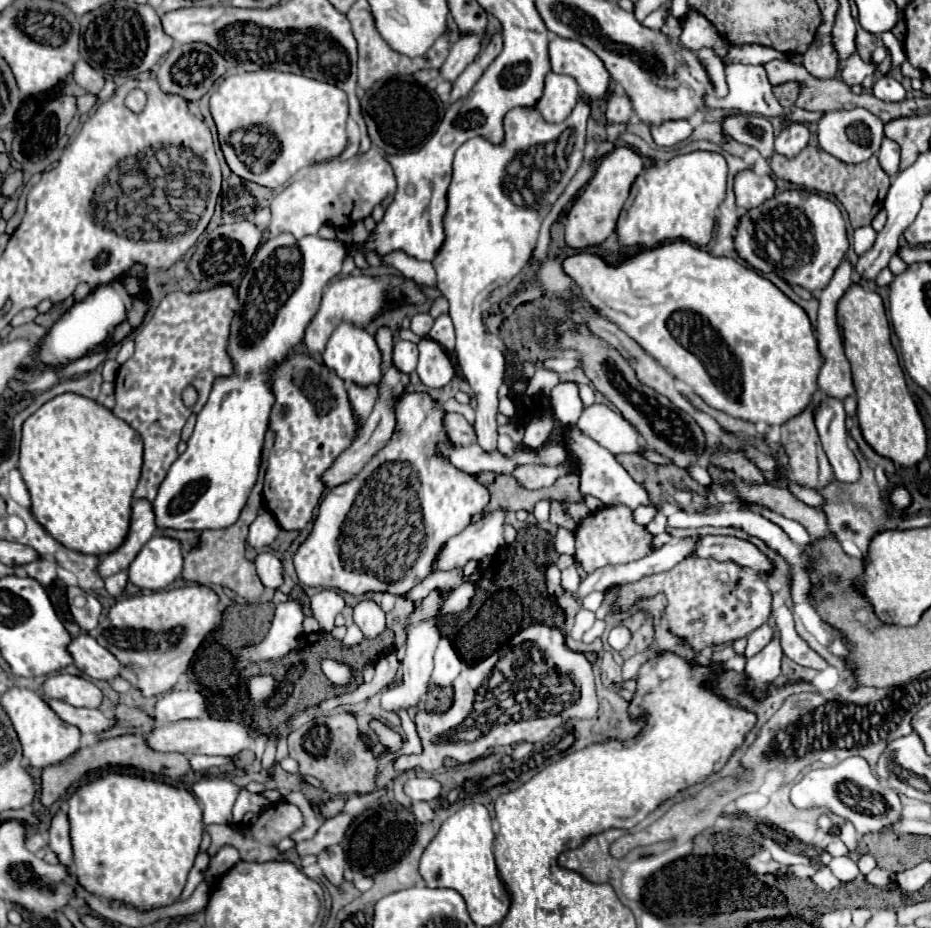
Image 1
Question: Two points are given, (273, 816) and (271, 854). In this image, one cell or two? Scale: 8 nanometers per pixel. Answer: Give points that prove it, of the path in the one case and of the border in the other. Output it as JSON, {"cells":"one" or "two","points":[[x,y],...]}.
{"cells":"one","points":[[267,837]]}

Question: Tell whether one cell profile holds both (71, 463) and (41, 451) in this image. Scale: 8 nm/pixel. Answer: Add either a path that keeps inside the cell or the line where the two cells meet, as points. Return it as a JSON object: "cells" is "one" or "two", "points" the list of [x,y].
{"cells":"one","points":[[62,451]]}

